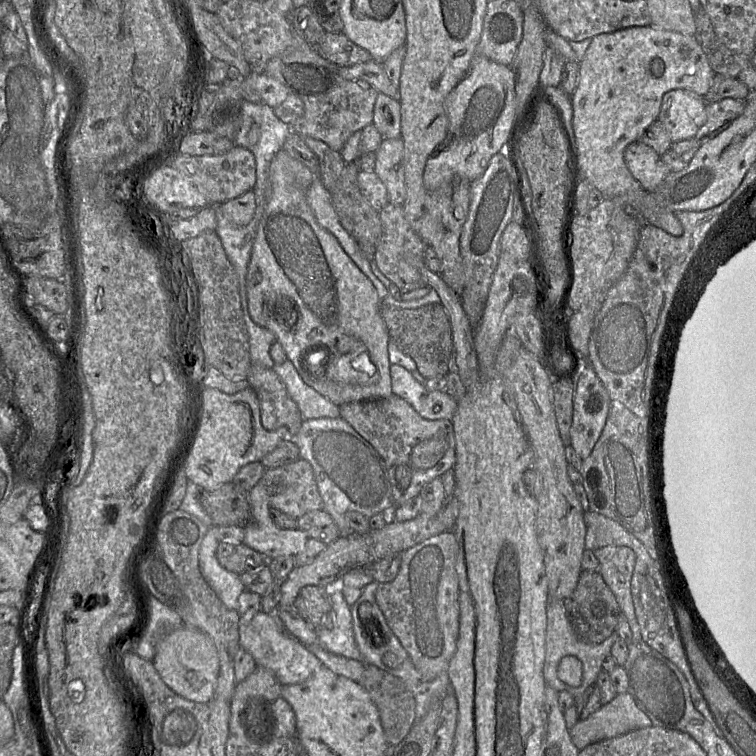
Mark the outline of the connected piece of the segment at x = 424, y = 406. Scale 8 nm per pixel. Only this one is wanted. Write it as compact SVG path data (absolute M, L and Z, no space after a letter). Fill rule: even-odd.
M391 364L392 394L406 400L425 419L452 419L456 409L455 401L446 391L430 391L418 382L410 371Z

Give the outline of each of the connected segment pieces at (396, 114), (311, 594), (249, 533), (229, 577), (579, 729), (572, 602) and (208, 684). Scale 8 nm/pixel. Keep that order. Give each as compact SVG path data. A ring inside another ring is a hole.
M378 92L373 109L372 124L380 132L383 139L399 138L401 128L399 100Z
M308 585L301 588L293 607L314 628L318 628L322 617L330 613L332 604L322 586Z
M263 483L249 491L250 518L246 525L243 544L265 555L268 559L296 556L308 540L308 535L296 529L278 527L270 517L270 504Z
M213 526L209 527L199 549L200 571L223 604L237 611L238 597L246 588L239 574L228 571L219 563L216 557L219 543L213 533Z
M628 693L616 694L616 696L607 704L590 714L585 720L578 720L577 723L569 730L572 743L578 750L586 746L599 742L601 740L614 738L625 734L629 731L647 728L652 725L648 716L641 711L633 697Z
M582 570L574 591L563 600L563 605L575 635L584 642L601 643L616 631L620 617L620 607L598 570Z
M188 627L174 630L157 643L152 663L167 686L181 697L198 703L210 703L214 698L220 663L217 649L205 633Z

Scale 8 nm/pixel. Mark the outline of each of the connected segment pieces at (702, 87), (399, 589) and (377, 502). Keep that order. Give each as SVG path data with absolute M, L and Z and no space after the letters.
M629 27L593 37L579 62L578 82L571 95L572 127L583 180L598 189L603 198L624 201L634 212L640 214L644 223L659 227L670 235L680 236L683 227L675 213L661 207L653 193L644 190L636 181L625 164L624 151L630 143L640 139L647 127L658 120L665 93L685 89L704 97L715 75L694 36L661 28Z
M455 492L445 497L437 513L447 531L432 536L400 553L401 564L391 582L380 583L376 603L386 622L424 680L447 671L459 635L459 584L455 570L458 543L452 529L459 512Z
M342 417L304 420L299 432L292 439L299 448L300 458L307 460L312 466L317 488L323 500L323 510L333 518L340 536L354 532L345 520L346 512L356 511L370 518L377 513L389 513L395 507L383 459L376 449Z

